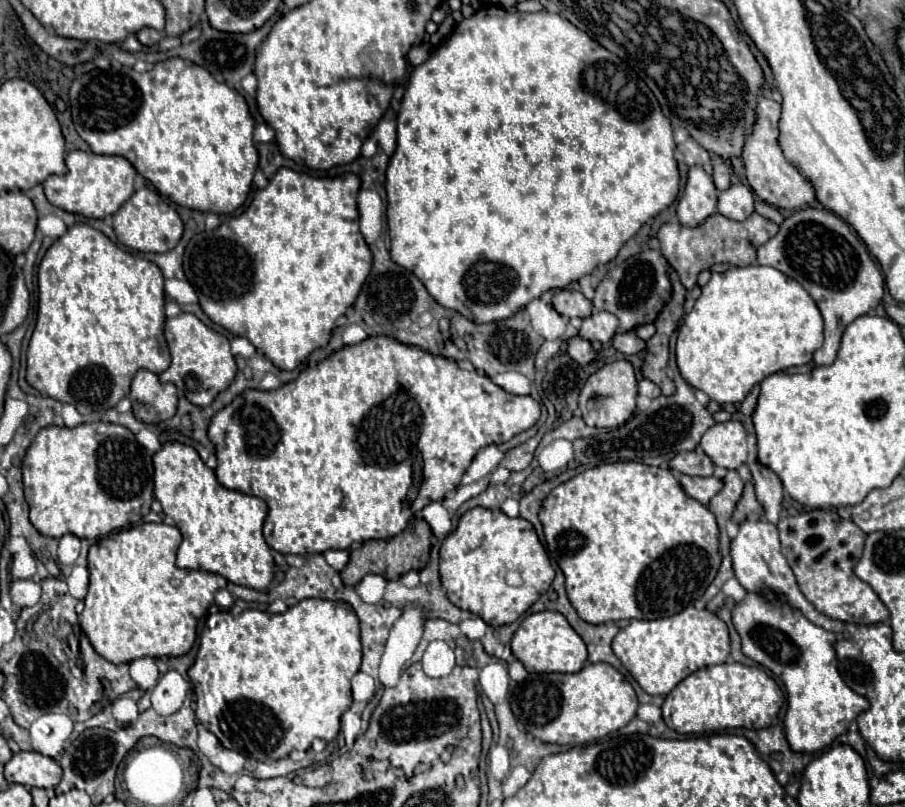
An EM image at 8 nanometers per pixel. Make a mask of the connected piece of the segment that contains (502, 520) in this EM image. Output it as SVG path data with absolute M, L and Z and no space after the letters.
M473 507L463 513L457 529L441 545L439 563L441 585L449 601L479 615L493 627L517 621L555 579L555 571L533 525L521 517L513 519L499 509L485 507Z

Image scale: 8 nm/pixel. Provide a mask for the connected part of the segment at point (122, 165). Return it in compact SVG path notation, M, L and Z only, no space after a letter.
M71 151L65 159L67 175L51 175L43 183L47 199L69 213L79 213L91 219L113 215L135 191L135 167L119 155L97 155L93 151Z

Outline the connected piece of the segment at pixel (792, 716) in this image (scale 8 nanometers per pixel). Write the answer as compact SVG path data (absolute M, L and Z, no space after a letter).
M747 593L745 601L733 609L733 625L741 637L743 653L779 675L787 689L785 737L795 753L817 753L829 747L839 735L847 733L851 721L869 709L869 701L853 693L837 671L833 643L835 633L813 625L803 613L787 603L779 603L769 595L771 603L755 593Z

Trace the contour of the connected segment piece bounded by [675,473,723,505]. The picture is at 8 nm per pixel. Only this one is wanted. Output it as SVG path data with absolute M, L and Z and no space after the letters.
M675 473L675 475L681 481L685 493L703 505L709 505L709 501L723 489L723 481L713 475L711 477L691 477L683 473Z

